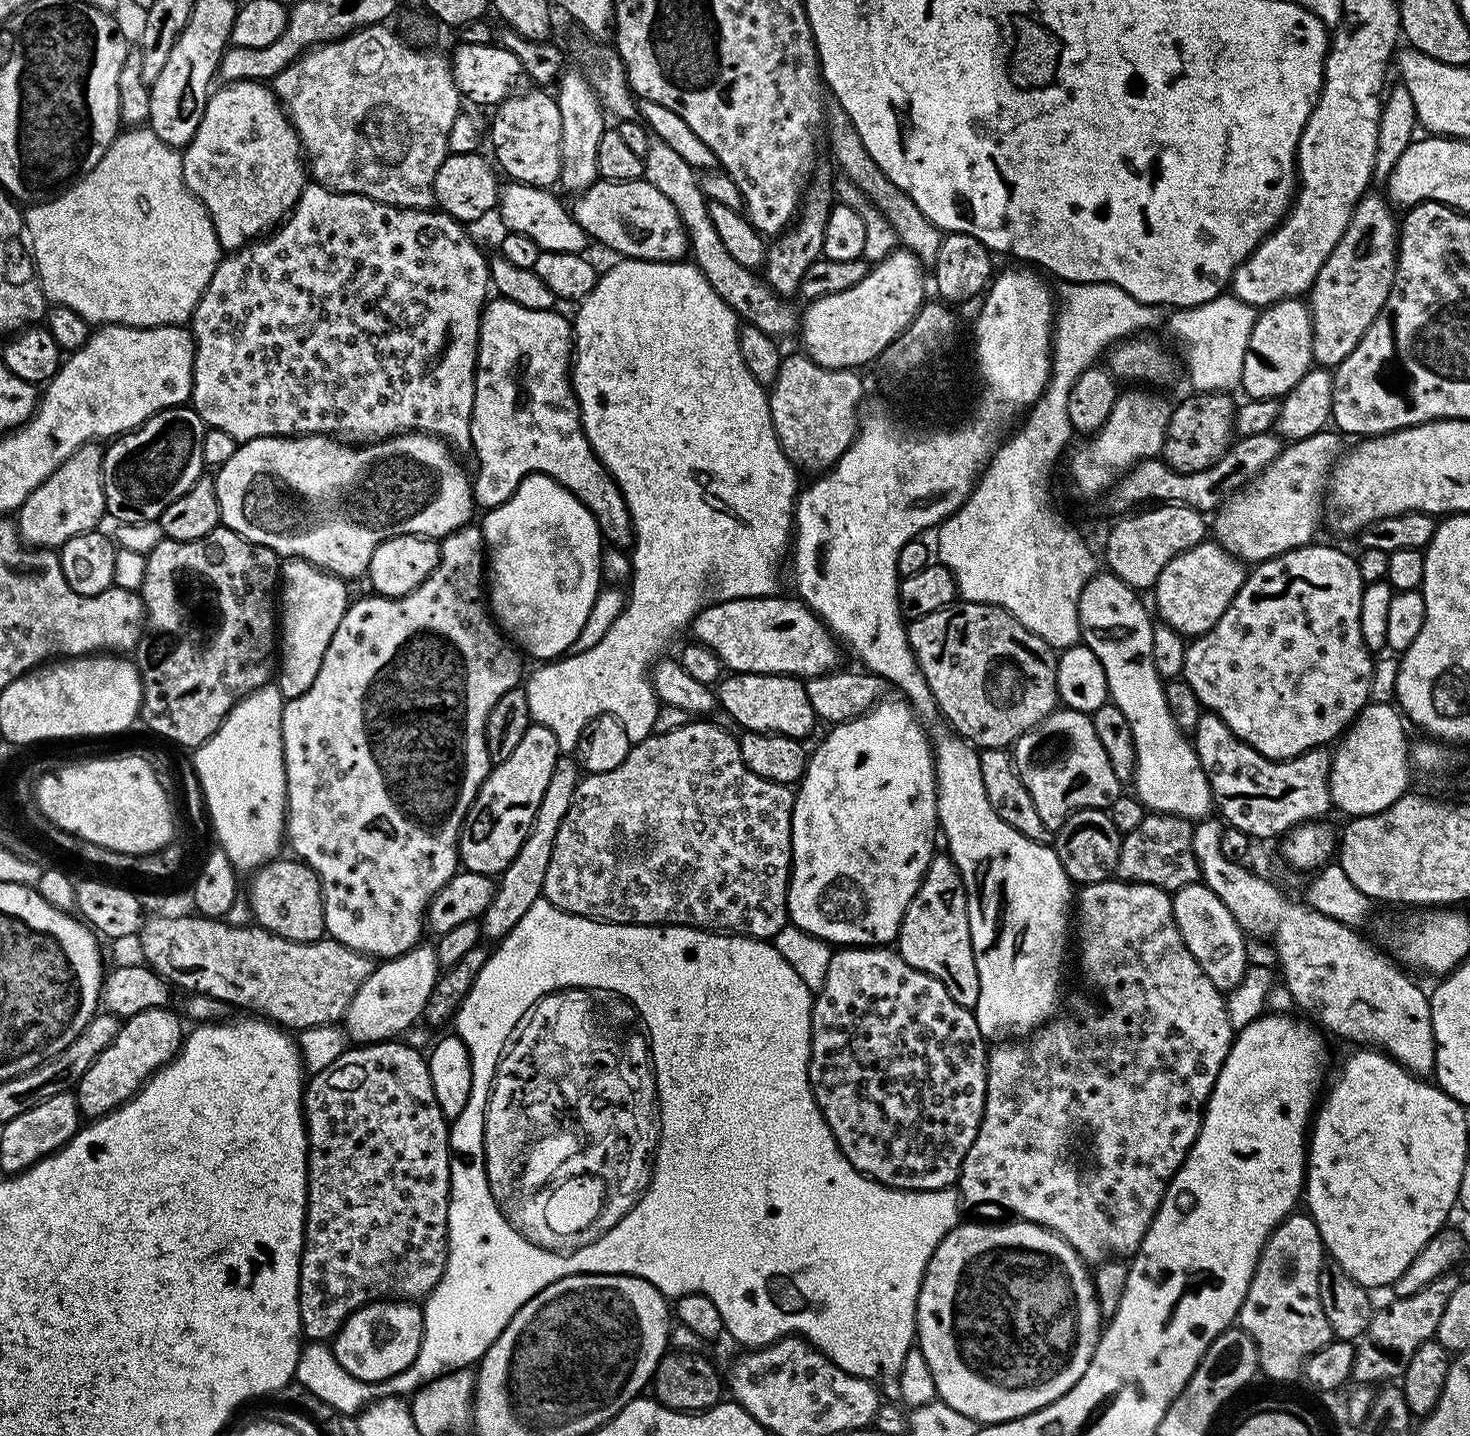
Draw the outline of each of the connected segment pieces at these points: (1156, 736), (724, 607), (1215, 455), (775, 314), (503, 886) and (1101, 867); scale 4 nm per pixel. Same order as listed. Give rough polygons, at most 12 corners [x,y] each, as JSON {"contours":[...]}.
{"contours":[[[1104,570],[1082,643],[1134,734],[1134,796],[1199,822],[1210,782],[1154,670],[1153,617]],[[803,600],[709,603],[692,619],[732,674],[811,678],[841,667]],[[1191,394],[1171,409],[1162,459],[1206,470],[1234,439],[1234,403]],[[653,139],[643,179],[670,198],[691,259],[744,324],[793,335],[798,308],[738,266],[697,169]],[[558,756],[526,842],[479,921],[502,940],[541,899],[554,839],[579,781]],[[1103,808],[1055,829],[1073,885],[1113,879],[1122,833]]]}

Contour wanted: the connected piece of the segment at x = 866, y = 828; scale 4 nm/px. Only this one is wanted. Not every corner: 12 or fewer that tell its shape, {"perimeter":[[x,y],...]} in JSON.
{"perimeter":[[907,699],[835,725],[794,792],[788,919],[891,945],[937,851]]}

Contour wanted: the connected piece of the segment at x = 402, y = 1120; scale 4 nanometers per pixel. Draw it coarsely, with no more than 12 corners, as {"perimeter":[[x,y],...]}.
{"perimeter":[[425,1053],[304,1086],[300,1331],[423,1301],[448,1261]]}

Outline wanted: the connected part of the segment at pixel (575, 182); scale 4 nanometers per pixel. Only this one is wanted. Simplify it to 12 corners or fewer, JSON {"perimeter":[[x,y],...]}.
{"perimeter":[[565,71],[560,184],[572,194],[596,183],[606,130],[583,71]]}

